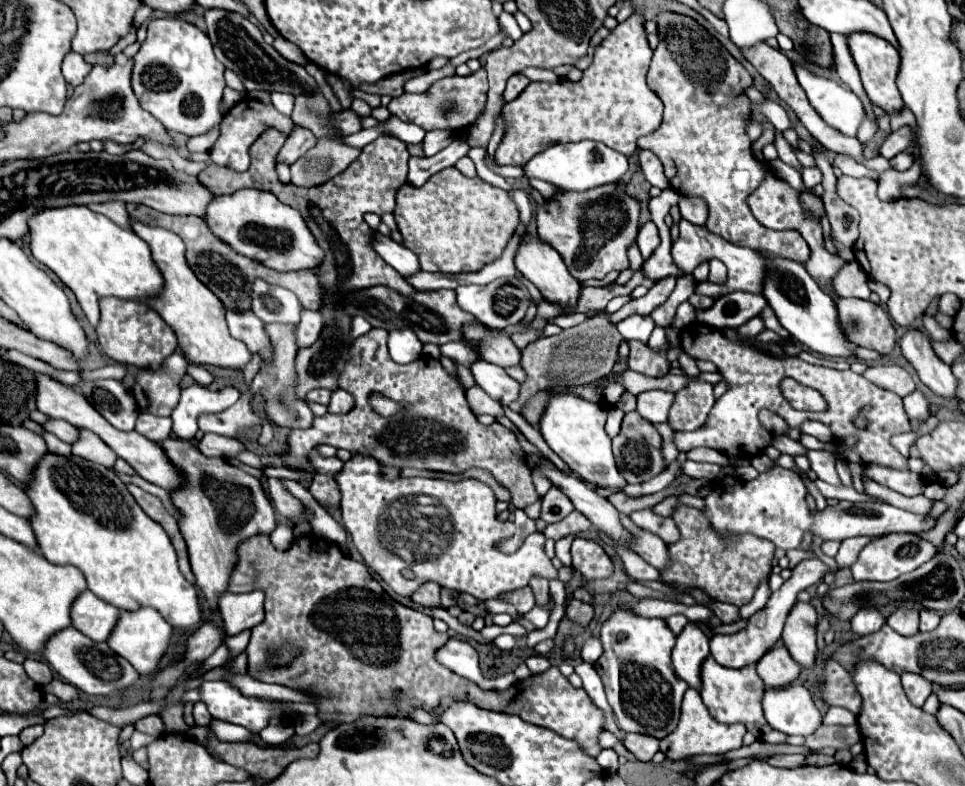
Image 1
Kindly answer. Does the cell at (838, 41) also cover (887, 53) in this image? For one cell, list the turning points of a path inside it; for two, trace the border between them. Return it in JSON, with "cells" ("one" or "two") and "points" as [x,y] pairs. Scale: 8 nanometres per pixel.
{"cells":"two","points":[[846,36],[850,55],[852,55],[852,59],[858,68],[864,91],[867,94]]}

